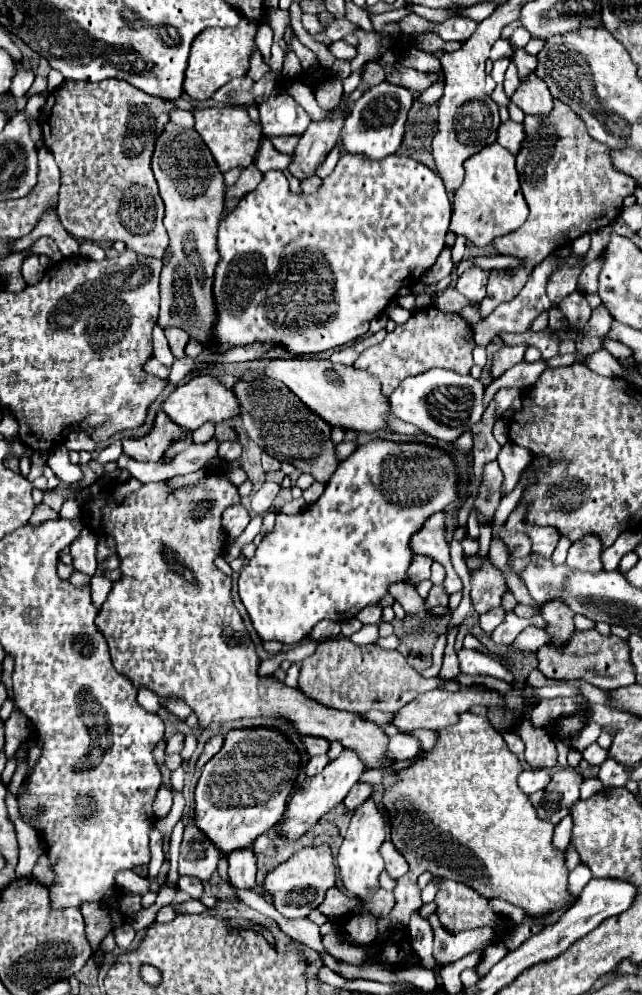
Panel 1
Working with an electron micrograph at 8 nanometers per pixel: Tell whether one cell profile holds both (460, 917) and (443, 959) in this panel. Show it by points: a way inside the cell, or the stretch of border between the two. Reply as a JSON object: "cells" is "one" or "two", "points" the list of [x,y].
{"cells":"two","points":[[435,914],[438,917],[439,925],[441,925],[441,927],[447,933],[459,934],[460,932],[466,930],[490,927],[494,931],[495,940]]}

